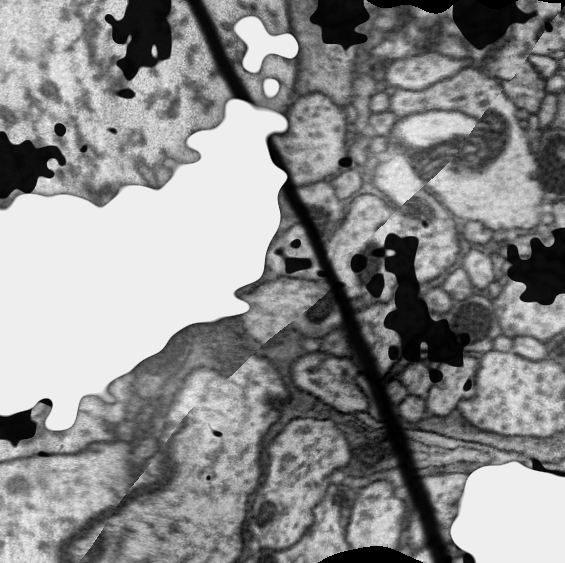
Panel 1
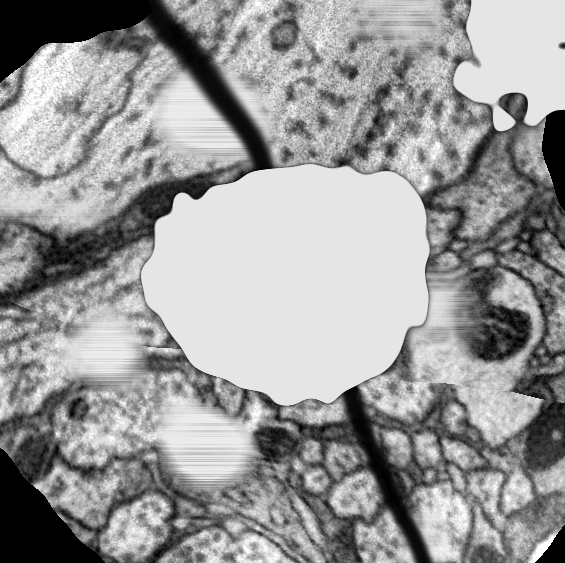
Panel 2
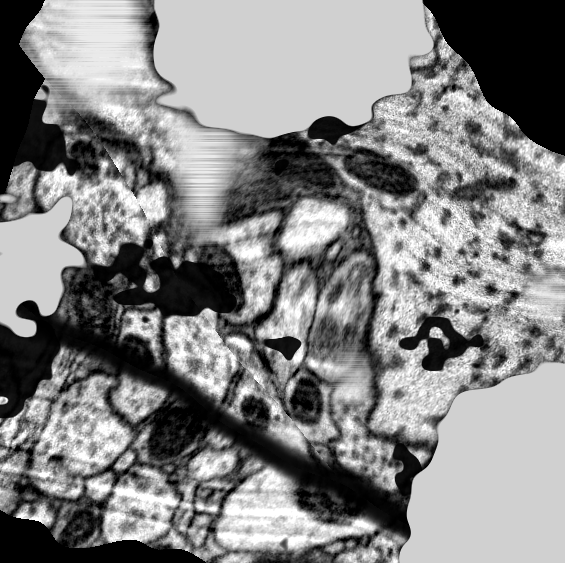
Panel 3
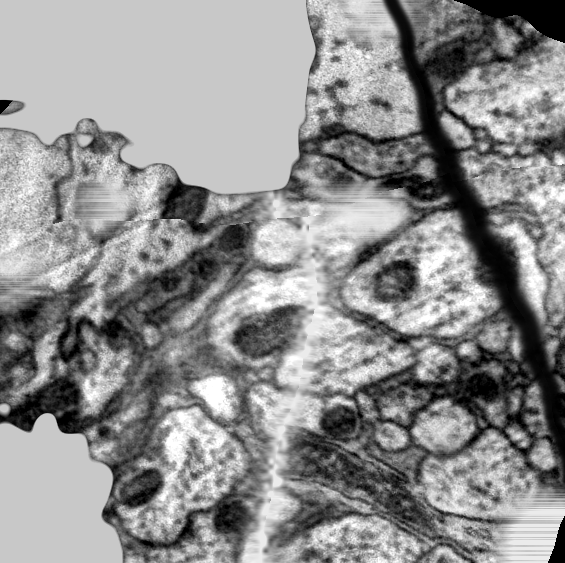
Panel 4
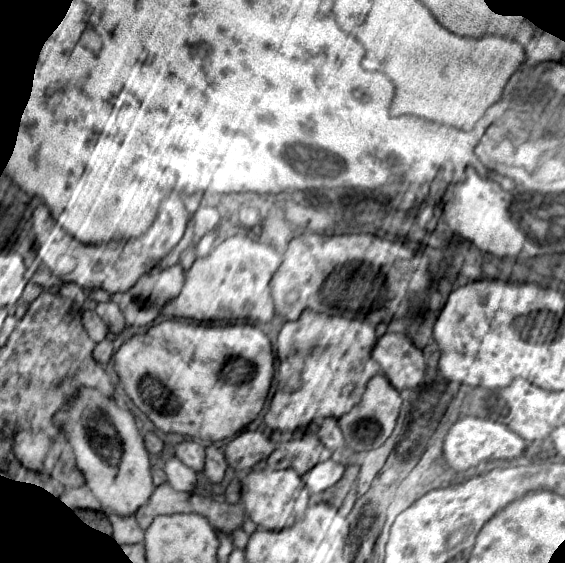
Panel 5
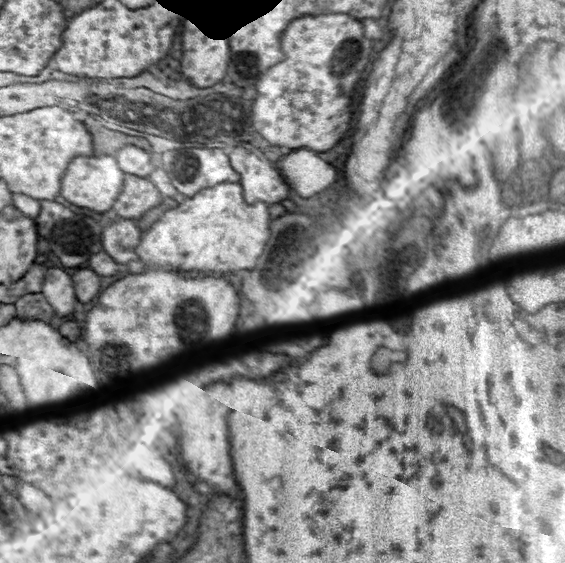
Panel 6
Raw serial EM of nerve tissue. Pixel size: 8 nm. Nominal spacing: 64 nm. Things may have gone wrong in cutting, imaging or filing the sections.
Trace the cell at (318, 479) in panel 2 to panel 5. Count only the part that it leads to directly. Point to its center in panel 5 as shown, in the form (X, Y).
(322, 477)

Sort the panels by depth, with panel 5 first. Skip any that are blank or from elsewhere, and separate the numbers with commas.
5, 4, 6, 3, 1, 2

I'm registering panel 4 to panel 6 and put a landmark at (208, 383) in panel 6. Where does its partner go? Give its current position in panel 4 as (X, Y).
(406, 136)

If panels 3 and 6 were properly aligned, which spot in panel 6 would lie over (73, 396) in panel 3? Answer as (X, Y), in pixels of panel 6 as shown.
(57, 124)

